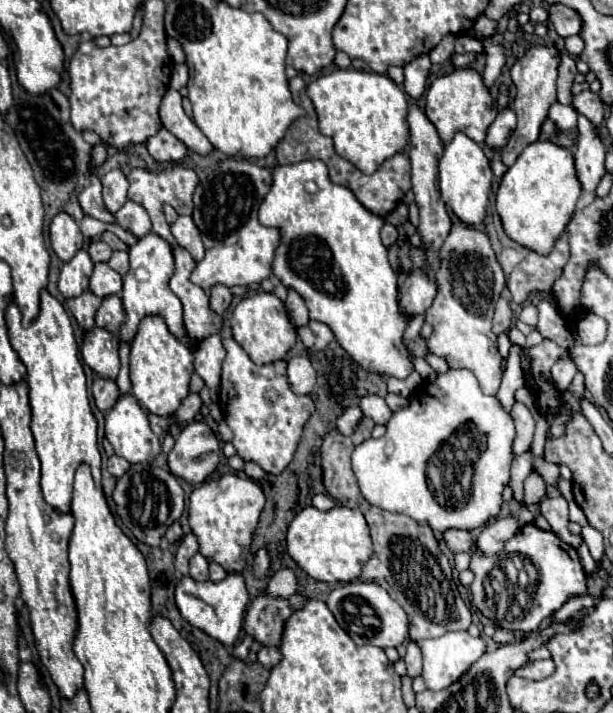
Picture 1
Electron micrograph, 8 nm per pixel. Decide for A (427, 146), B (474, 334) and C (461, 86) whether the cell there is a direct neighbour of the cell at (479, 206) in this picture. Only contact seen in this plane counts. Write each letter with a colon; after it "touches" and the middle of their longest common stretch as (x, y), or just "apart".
A: touches (438, 179)
B: touches (467, 223)
C: touches (465, 134)

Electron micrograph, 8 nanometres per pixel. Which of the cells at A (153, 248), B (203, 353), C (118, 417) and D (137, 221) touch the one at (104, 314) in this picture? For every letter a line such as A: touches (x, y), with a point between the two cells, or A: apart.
A: touches (124, 314)
B: apart
C: apart
D: apart

